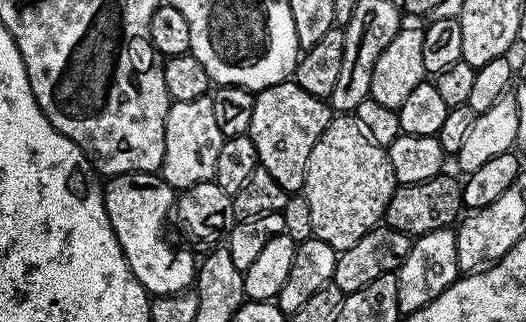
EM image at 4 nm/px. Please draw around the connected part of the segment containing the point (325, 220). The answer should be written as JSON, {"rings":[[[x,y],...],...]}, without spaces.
{"rings":[[[353,116],[332,117],[305,164],[301,193],[309,200],[314,237],[325,240],[336,252],[353,248],[365,232],[384,221],[396,185],[386,149],[377,145]]]}

